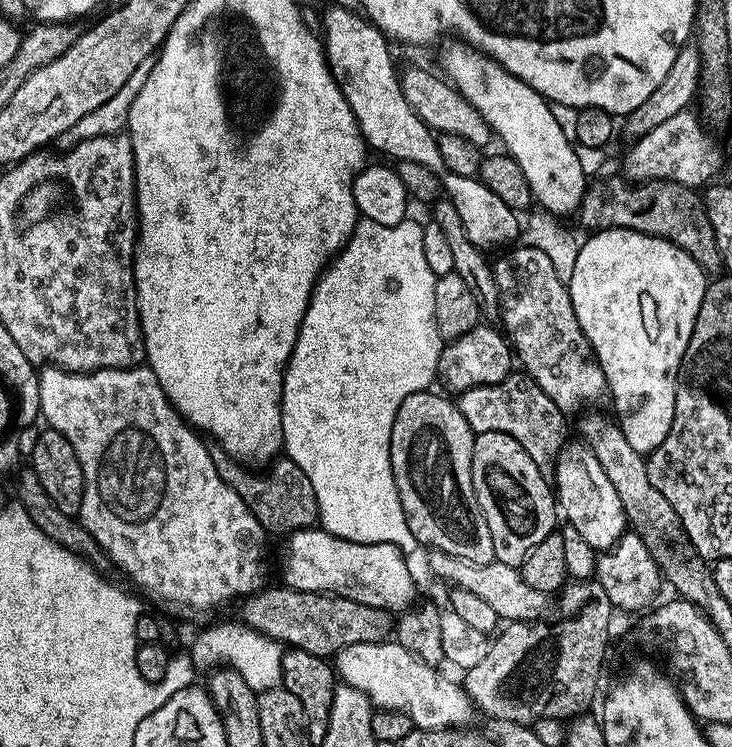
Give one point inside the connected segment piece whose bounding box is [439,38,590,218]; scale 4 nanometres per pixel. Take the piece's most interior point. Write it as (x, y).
(519, 117)

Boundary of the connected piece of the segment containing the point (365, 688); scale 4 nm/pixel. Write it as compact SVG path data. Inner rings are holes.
M362 642L336 653L334 668L345 684L362 690L376 708L405 712L420 730L462 728L471 725L474 705L463 687L443 676L433 665L422 662L395 642Z

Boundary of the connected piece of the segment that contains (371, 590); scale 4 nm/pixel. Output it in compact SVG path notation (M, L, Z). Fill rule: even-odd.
M313 526L291 533L284 544L283 587L299 592L327 592L330 596L350 598L362 606L385 608L399 614L417 603L416 580L408 573L405 553L392 544L363 544L338 538Z

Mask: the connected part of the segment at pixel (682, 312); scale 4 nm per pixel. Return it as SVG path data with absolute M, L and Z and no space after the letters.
M602 228L589 236L592 237L579 245L568 293L574 302L574 314L578 314L578 326L582 326L582 334L602 366L602 374L606 374L608 396L616 407L614 416L622 434L626 434L626 442L634 450L647 454L662 446L666 434L670 434L680 363L690 334L694 334L698 306L702 306L710 280L686 250L668 240L625 228Z

